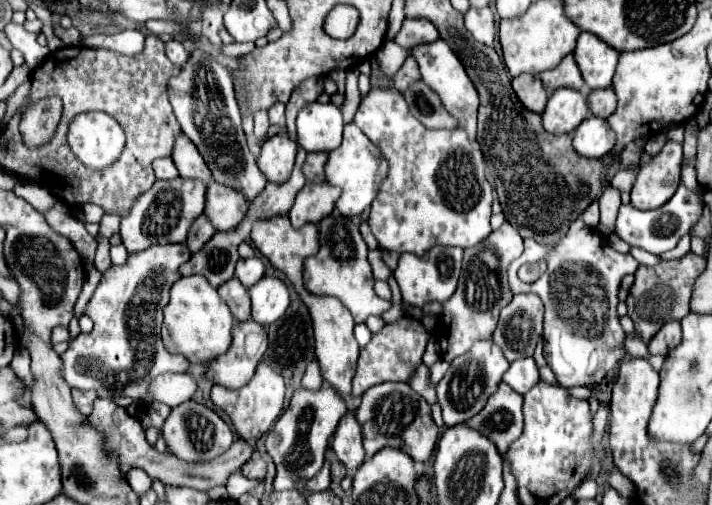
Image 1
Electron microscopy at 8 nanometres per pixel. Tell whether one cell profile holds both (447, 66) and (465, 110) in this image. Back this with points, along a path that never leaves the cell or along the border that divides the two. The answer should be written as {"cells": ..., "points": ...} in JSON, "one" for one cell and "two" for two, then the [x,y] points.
{"cells":"one","points":[[452,88]]}

